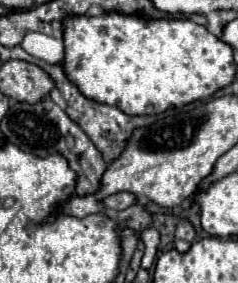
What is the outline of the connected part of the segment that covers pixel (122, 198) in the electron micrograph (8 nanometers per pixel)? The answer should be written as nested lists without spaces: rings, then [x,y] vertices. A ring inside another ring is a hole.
[[[121,192],[119,194],[111,195],[103,200],[105,208],[112,208],[122,211],[131,205],[137,203],[138,199],[133,193]]]

